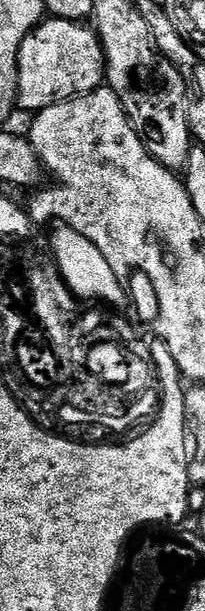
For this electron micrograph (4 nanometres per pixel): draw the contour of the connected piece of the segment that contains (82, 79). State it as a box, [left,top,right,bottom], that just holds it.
[16,17,106,113]

